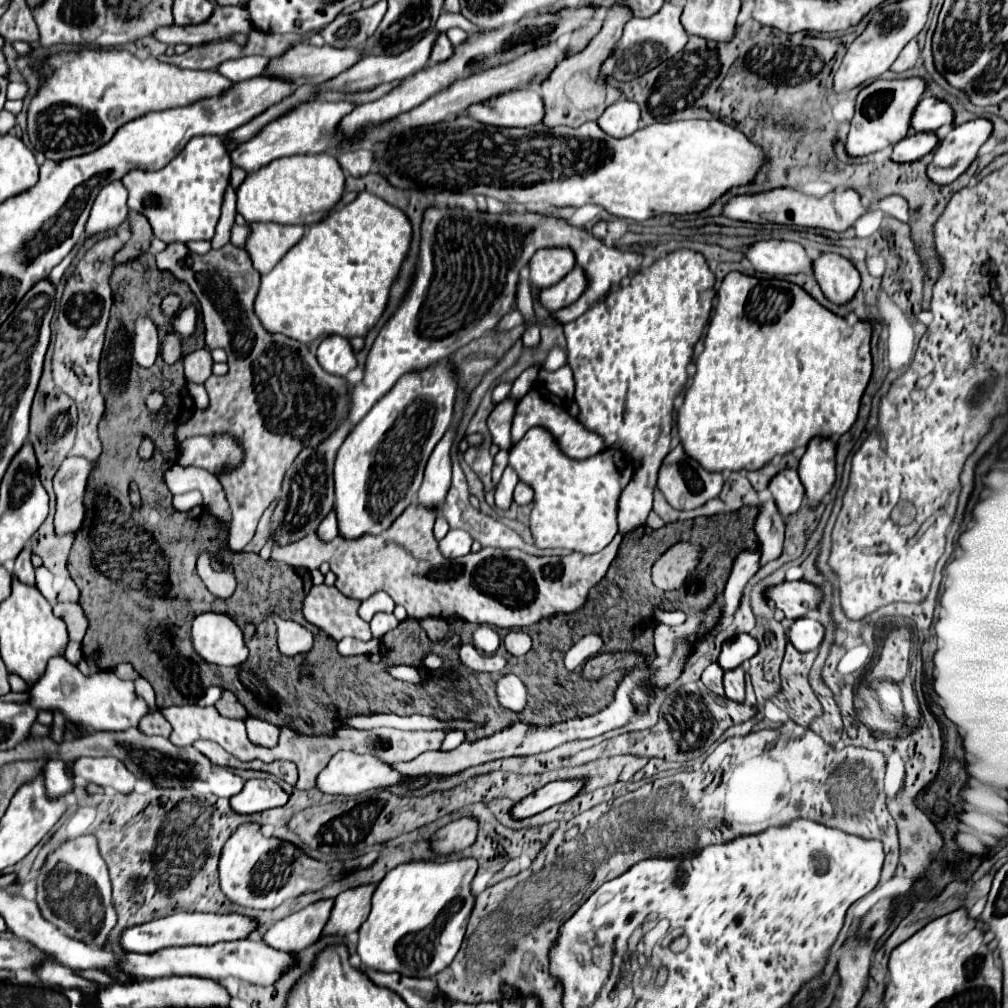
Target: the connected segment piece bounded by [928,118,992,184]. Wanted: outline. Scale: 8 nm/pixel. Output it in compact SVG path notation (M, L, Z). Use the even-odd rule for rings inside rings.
M976 118L954 126L950 134L938 144L932 162L928 164L930 180L938 184L954 182L978 156L980 146L990 138L992 122Z

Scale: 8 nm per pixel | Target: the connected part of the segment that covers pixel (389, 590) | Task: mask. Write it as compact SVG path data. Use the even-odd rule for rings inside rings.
M416 502L410 504L388 530L376 536L368 534L352 540L336 536L330 542L322 542L316 532L310 532L298 542L274 546L272 560L308 570L316 570L318 564L328 562L336 574L336 588L342 594L362 600L384 590L396 604L402 604L408 618L414 620L426 616L448 618L448 614L456 612L462 620L474 624L524 628L536 624L540 618L578 610L588 590L604 578L622 542L622 534L616 534L616 538L596 554L530 556L522 550L482 548L460 560L448 560L432 536L436 516L438 510Z

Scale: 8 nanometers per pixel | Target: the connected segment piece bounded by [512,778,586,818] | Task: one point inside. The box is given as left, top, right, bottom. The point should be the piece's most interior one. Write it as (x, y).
(560, 791)

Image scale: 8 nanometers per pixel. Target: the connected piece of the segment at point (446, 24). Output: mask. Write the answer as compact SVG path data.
M442 13L435 25L435 29L441 33L447 32L451 28L459 28L467 33L485 32L486 30L472 24L461 13Z

